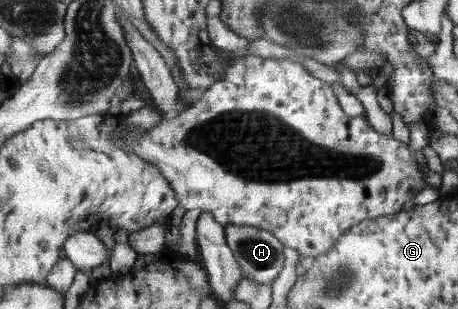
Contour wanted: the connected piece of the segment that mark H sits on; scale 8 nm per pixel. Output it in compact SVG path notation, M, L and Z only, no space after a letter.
M231 224L226 227L226 237L245 275L253 276L257 283L262 284L274 282L280 276L285 265L284 242L273 232L257 226Z

